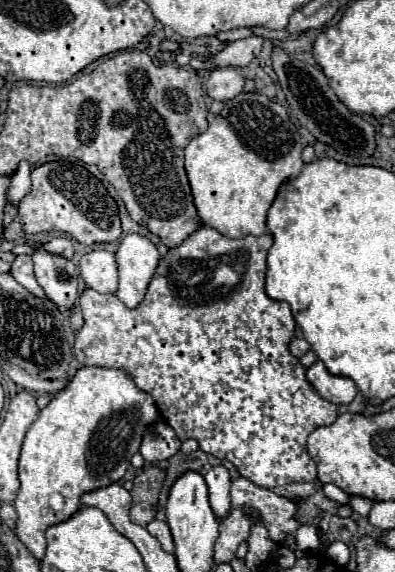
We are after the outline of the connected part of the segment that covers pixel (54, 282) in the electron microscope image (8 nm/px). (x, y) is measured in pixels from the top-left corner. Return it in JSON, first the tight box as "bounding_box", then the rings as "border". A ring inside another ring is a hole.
{"bounding_box":[30,242,78,312],"border":[[[34,242],[32,246],[34,250],[30,256],[38,284],[44,288],[46,296],[60,308],[60,312],[70,310],[78,298],[78,272],[74,262],[46,252],[42,242]]]}

